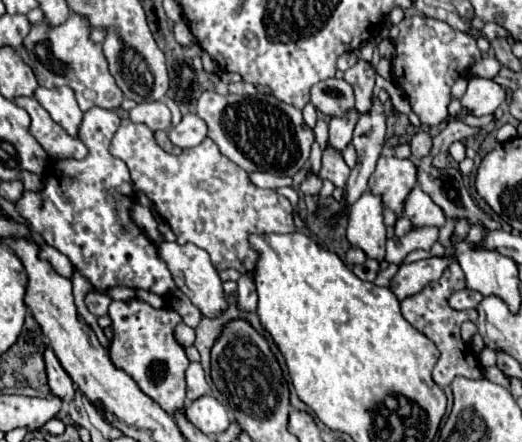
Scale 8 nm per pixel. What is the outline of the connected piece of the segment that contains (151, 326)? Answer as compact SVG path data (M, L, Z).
M131 298L111 302L109 318L113 320L115 332L109 346L113 364L125 370L167 414L181 410L185 406L185 370L189 366L185 350L173 338L173 330L181 322L181 316L171 308L157 310L139 298Z

